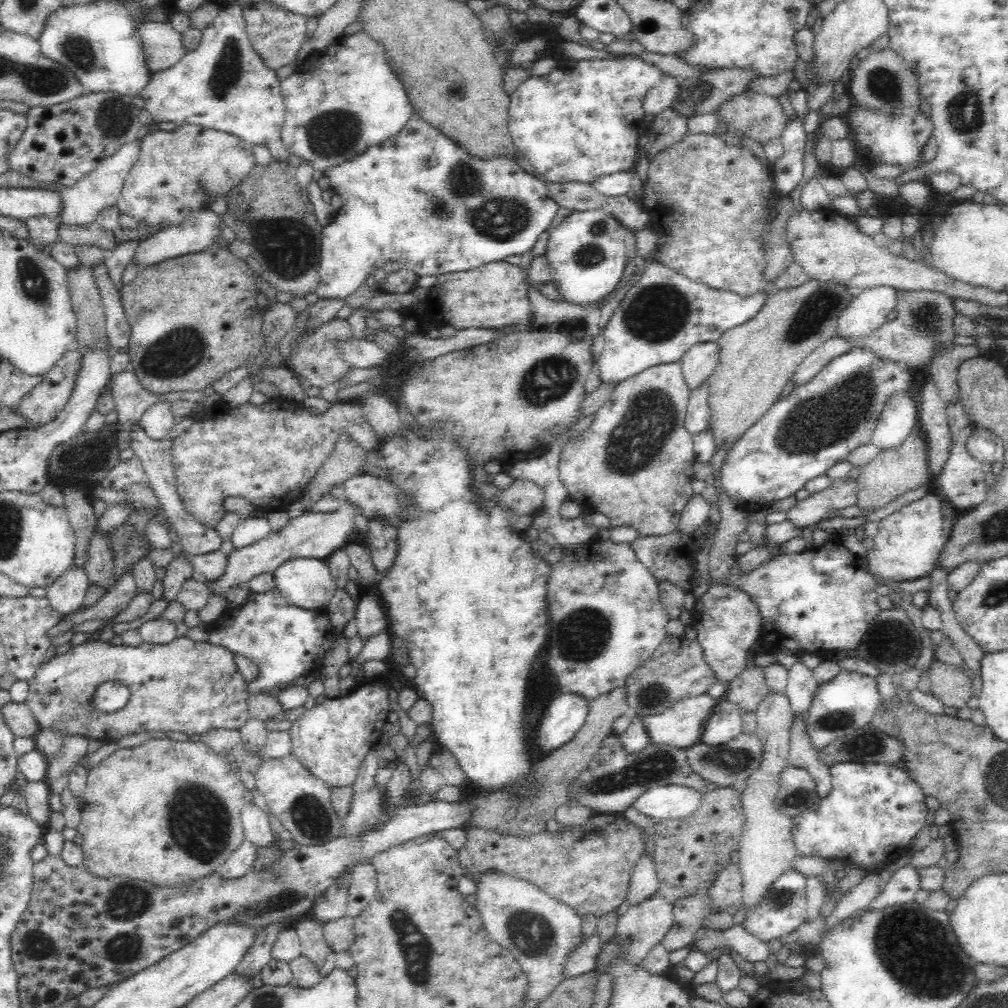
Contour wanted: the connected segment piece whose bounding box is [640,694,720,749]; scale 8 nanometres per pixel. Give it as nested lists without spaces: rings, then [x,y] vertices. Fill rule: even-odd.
[[[707,694],[680,700],[666,711],[640,717],[649,744],[686,749],[701,740],[704,726],[720,699]]]

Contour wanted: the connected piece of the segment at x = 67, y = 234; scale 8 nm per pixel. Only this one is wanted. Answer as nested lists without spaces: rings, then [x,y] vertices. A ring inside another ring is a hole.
[[[96,222],[78,226],[76,224],[59,224],[58,238],[69,246],[93,245],[106,250],[116,248],[113,232],[106,231],[102,226],[96,225]]]

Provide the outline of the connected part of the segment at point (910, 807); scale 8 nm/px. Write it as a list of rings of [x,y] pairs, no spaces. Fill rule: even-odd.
[[[838,762],[829,766],[832,781],[830,796],[818,800],[812,808],[794,816],[794,843],[796,854],[820,856],[826,859],[840,859],[847,864],[856,864],[860,870],[875,872],[894,862],[903,854],[912,851],[910,844],[919,831],[926,826],[928,808],[924,803],[924,793],[901,766],[887,769],[882,764],[862,764],[858,762]]]

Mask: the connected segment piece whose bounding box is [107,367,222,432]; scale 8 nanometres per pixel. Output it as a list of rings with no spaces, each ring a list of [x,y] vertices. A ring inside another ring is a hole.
[[[128,367],[111,375],[107,382],[107,390],[114,401],[113,409],[117,414],[117,422],[128,432],[132,432],[134,426],[141,424],[142,416],[154,404],[173,404],[181,400],[194,402],[202,399],[212,405],[222,400],[215,392],[209,397],[204,396],[202,392],[149,393],[138,381],[136,373]]]

